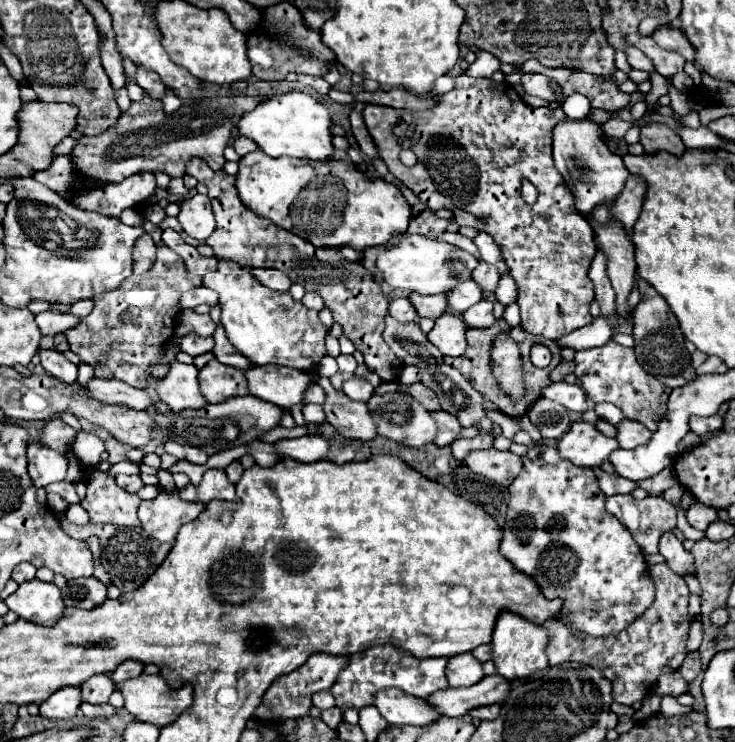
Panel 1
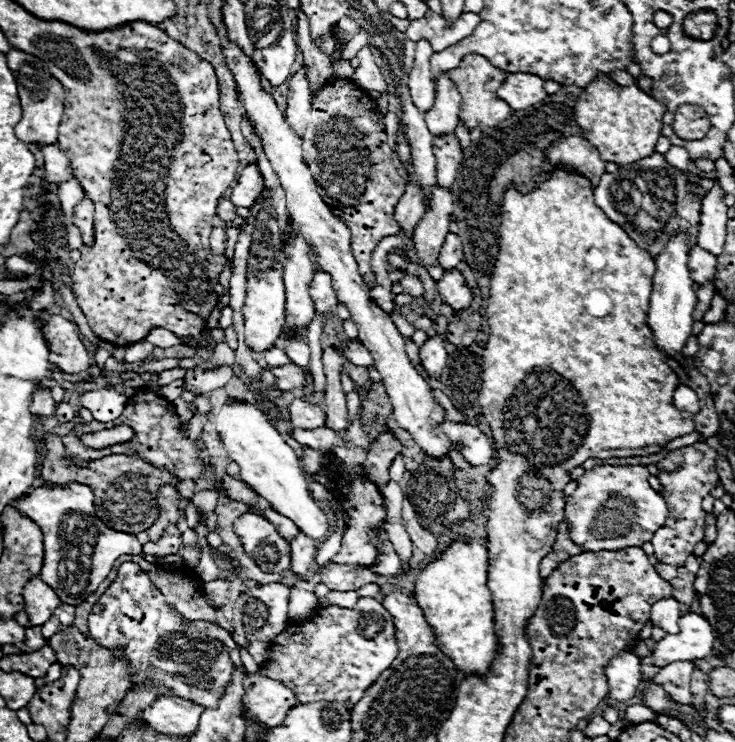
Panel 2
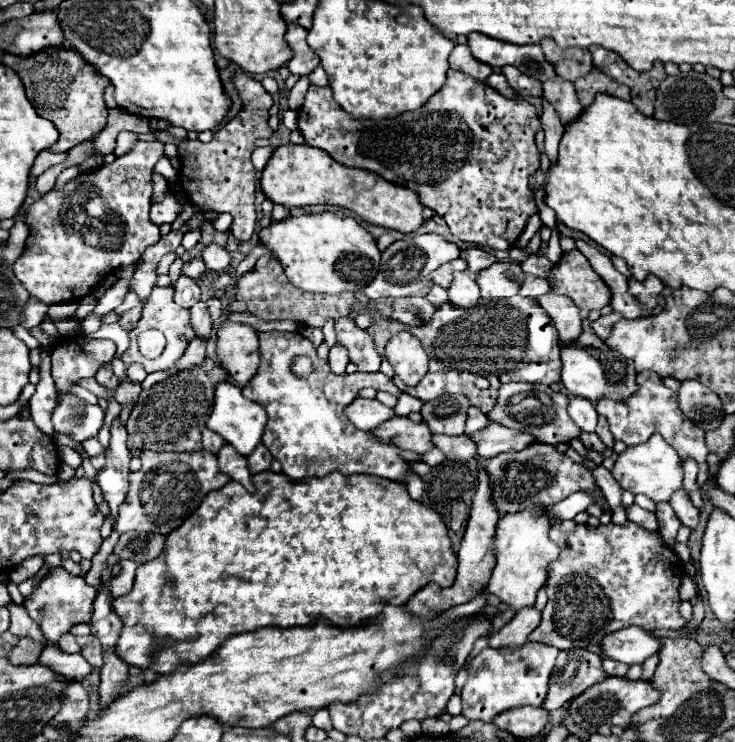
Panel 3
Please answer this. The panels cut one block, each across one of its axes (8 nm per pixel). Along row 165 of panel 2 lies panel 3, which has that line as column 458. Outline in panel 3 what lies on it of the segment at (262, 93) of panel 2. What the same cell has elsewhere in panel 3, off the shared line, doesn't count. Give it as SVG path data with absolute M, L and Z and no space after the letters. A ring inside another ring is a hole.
M468 270L454 272L454 280L448 288L448 296L452 304L460 308L470 308L480 300L480 286Z

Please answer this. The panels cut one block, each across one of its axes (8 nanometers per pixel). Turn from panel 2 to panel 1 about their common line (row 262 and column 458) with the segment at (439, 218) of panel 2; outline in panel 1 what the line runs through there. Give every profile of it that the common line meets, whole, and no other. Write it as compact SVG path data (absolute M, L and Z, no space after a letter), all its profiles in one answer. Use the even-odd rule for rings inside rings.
M438 410L438 412L432 412L432 418L436 420L436 426L438 426L438 434L434 438L434 444L436 446L448 446L448 444L452 444L458 438L460 430L462 430L462 426L456 420L456 416L452 416L450 412Z

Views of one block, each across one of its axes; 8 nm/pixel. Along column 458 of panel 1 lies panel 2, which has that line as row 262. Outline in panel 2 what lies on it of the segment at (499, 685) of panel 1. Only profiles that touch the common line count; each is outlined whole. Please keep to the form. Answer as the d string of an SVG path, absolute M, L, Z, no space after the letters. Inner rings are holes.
M692 246L690 250L690 260L688 260L688 268L692 270L692 280L696 284L704 284L710 278L714 278L716 272L716 256L702 250L700 246Z

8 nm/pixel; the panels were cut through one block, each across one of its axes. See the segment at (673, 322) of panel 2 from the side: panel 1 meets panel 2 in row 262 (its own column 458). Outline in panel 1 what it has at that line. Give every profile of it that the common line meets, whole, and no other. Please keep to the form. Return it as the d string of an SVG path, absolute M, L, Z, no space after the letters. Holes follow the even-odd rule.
M458 654L458 656L448 658L446 678L448 678L450 686L454 686L454 688L472 686L472 684L480 682L482 676L484 676L482 664L472 654Z

